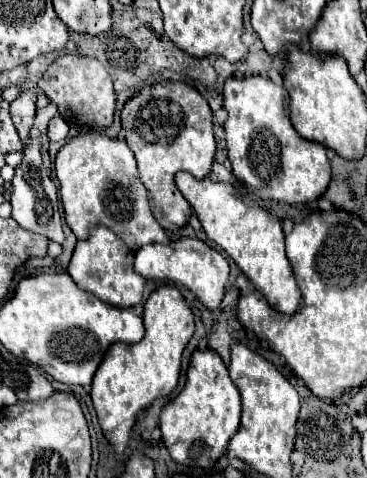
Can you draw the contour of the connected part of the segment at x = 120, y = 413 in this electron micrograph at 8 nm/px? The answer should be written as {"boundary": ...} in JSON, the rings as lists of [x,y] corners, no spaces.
{"boundary":[[[163,284],[153,290],[143,308],[143,340],[137,344],[115,342],[107,350],[103,362],[99,364],[99,370],[93,376],[91,400],[97,412],[97,420],[105,438],[115,446],[117,454],[123,454],[137,414],[149,408],[155,398],[169,396],[177,386],[181,354],[195,328],[193,312],[173,284]]]}

